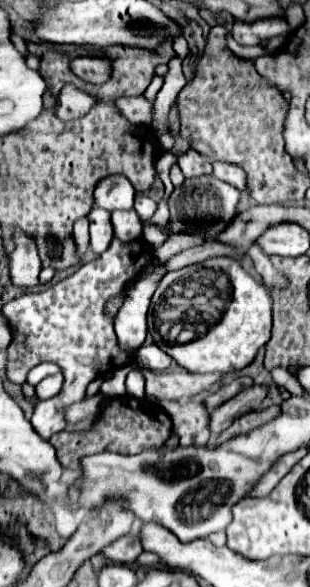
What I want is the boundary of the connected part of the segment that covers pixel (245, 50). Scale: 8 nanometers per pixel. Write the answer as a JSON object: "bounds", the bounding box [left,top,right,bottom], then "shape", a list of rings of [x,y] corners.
{"bounds":[227,33,276,59],"shape":[[[231,33],[227,35],[227,47],[238,57],[244,59],[255,59],[258,56],[262,55],[272,55],[275,54],[276,51],[268,51],[261,46],[251,46],[246,47],[239,45],[234,38],[232,37]]]}

